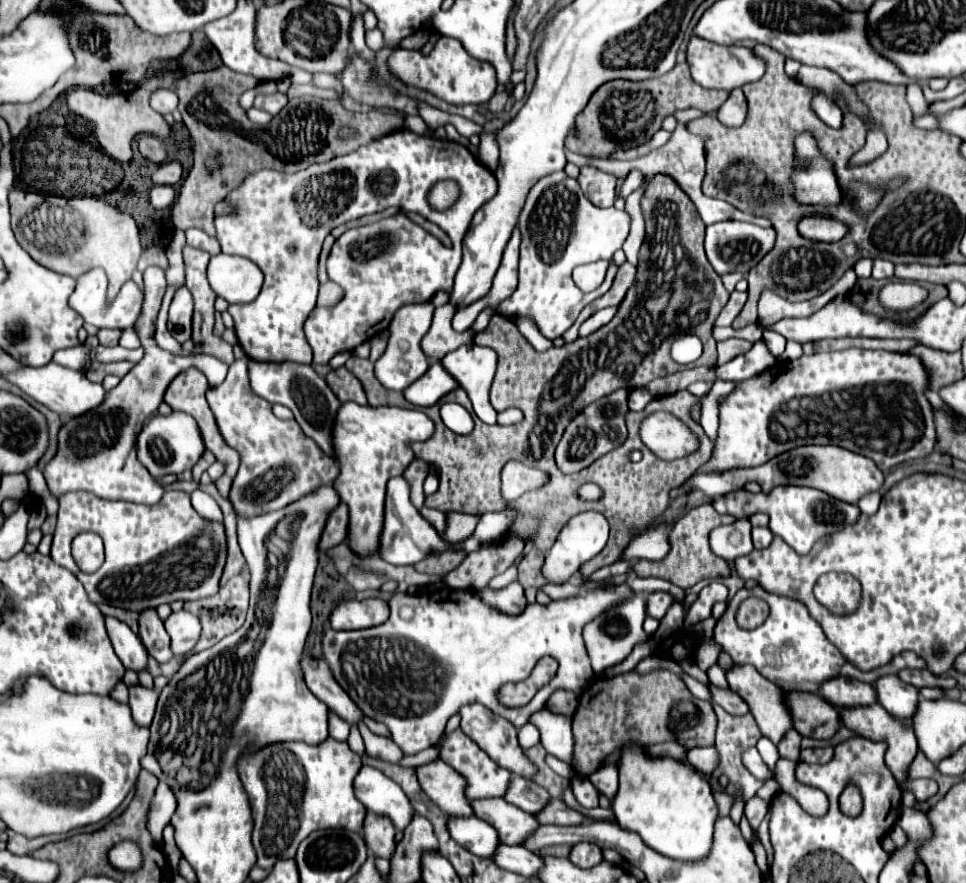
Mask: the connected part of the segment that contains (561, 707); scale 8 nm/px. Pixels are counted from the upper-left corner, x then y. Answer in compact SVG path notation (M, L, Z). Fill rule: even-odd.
M557 689L557 693L553 691L547 707L553 713L563 713L563 715L573 715L575 707L577 707L577 695L573 691L565 691L565 689Z

